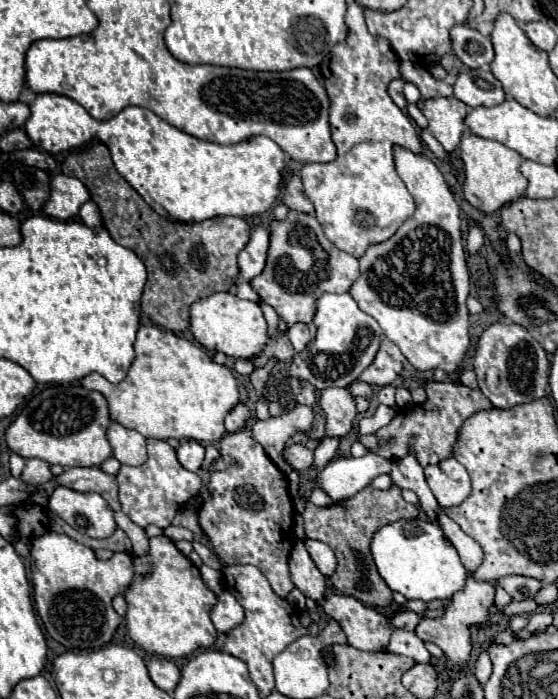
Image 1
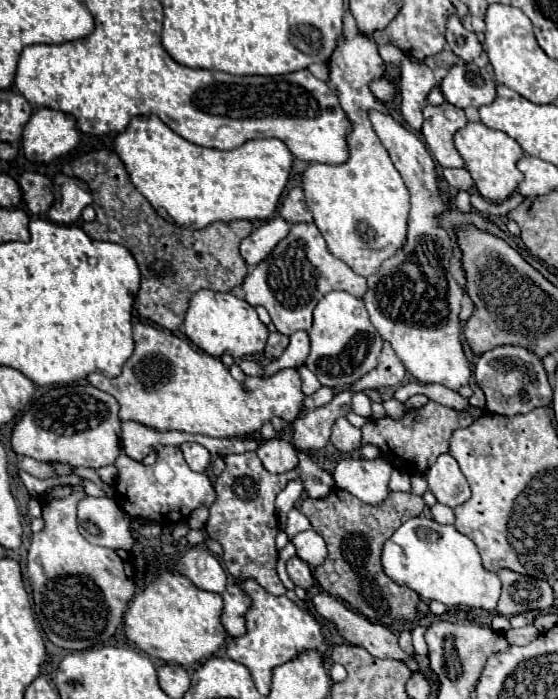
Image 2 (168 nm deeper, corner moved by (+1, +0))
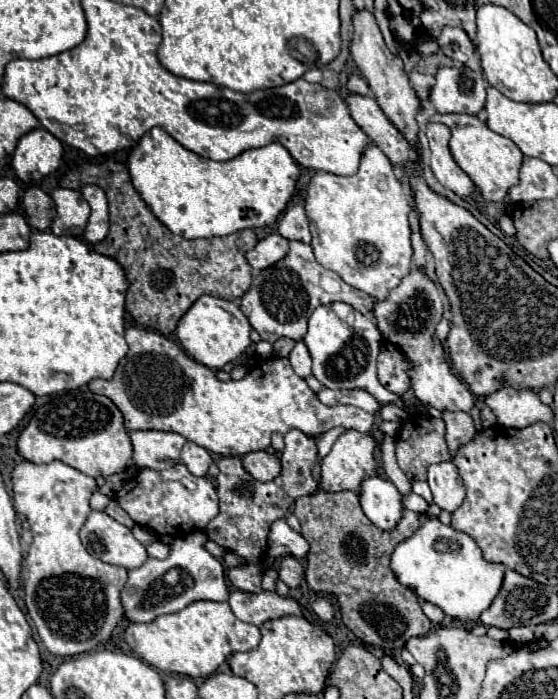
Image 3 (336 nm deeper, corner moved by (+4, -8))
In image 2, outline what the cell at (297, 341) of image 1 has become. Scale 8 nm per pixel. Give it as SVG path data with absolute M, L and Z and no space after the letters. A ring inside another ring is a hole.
M295 332L289 338L289 346L283 352L283 356L277 360L277 364L267 364L263 378L271 378L273 374L281 372L283 368L299 368L299 366L303 366L307 356L309 356L309 336L307 336L307 332Z

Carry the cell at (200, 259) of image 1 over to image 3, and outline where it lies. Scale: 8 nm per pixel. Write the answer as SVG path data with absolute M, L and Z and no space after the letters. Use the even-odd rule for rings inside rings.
M106 160L102 164L82 164L60 180L60 186L72 190L80 190L86 184L98 184L106 192L110 232L108 240L96 244L94 250L114 258L122 266L128 280L126 310L138 324L170 336L176 330L178 320L202 294L236 300L250 288L252 268L248 266L244 254L258 242L254 230L240 230L240 234L236 232L224 238L208 240L186 240L176 236L150 212L148 204L134 190L128 168L114 160Z

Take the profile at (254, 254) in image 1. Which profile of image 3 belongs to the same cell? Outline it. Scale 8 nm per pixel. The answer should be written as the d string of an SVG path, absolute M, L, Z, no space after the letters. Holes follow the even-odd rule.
M270 234L260 240L250 252L246 252L246 260L254 270L264 270L288 254L288 240L280 234Z

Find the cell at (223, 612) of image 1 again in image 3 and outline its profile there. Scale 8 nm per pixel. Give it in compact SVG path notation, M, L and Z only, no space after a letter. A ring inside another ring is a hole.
M234 590L230 594L228 604L236 618L256 626L262 626L266 620L276 620L284 616L304 616L300 602L296 602L294 598L278 596L276 592L268 590L262 590L260 594Z

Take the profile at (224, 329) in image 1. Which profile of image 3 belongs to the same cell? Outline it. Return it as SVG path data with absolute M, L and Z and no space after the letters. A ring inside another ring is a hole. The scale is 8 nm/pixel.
M200 296L192 304L192 308L180 318L176 334L182 348L192 360L212 370L220 370L226 362L232 362L238 356L242 356L244 350L252 344L250 330L252 328L248 324L248 318L242 314L242 310L234 302L222 300L216 296Z

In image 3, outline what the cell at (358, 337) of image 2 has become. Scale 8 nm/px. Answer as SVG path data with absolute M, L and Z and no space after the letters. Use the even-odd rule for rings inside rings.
M332 302L326 306L318 306L308 320L308 334L304 336L304 344L312 356L312 374L332 390L350 390L362 388L378 398L380 404L398 402L400 396L388 392L376 378L376 358L382 346L382 334L376 324L354 310L344 302Z

